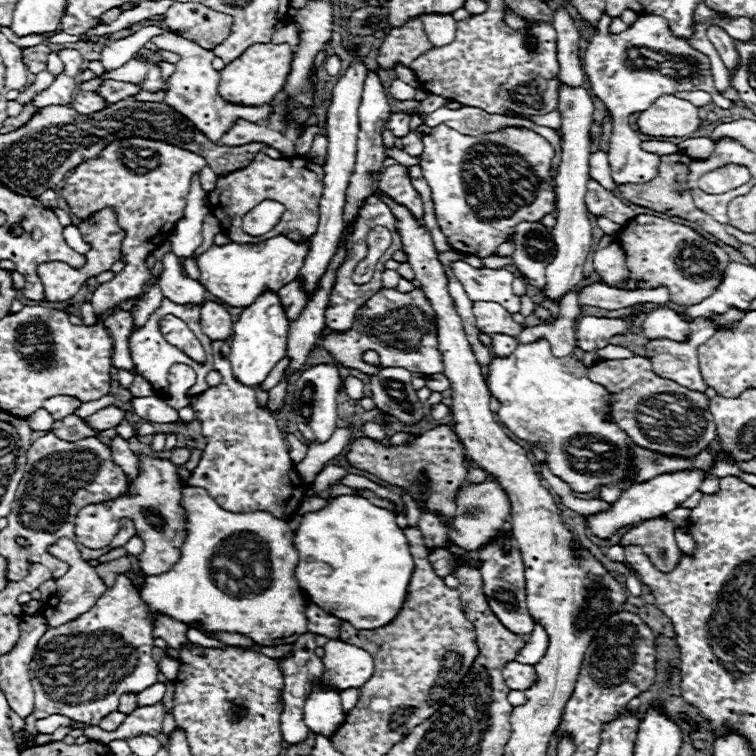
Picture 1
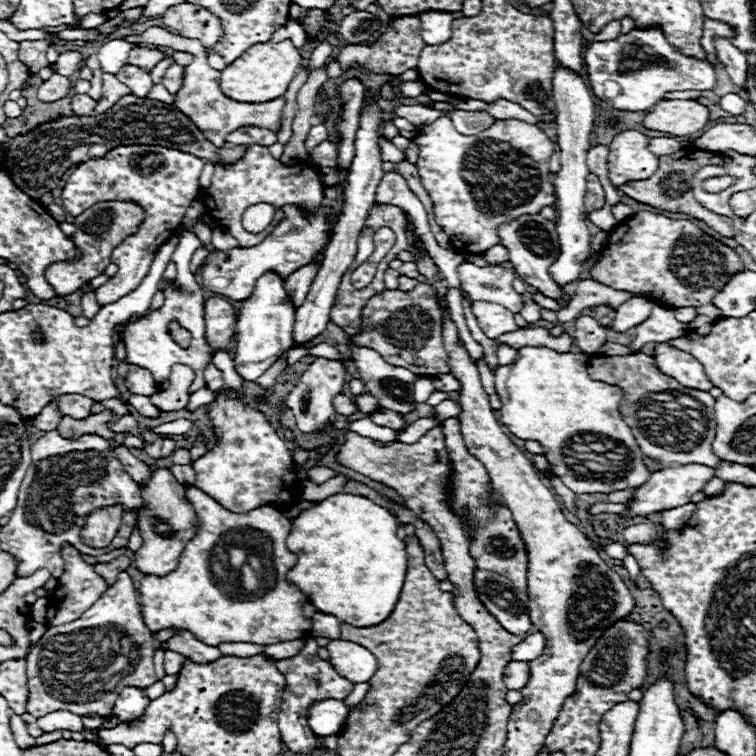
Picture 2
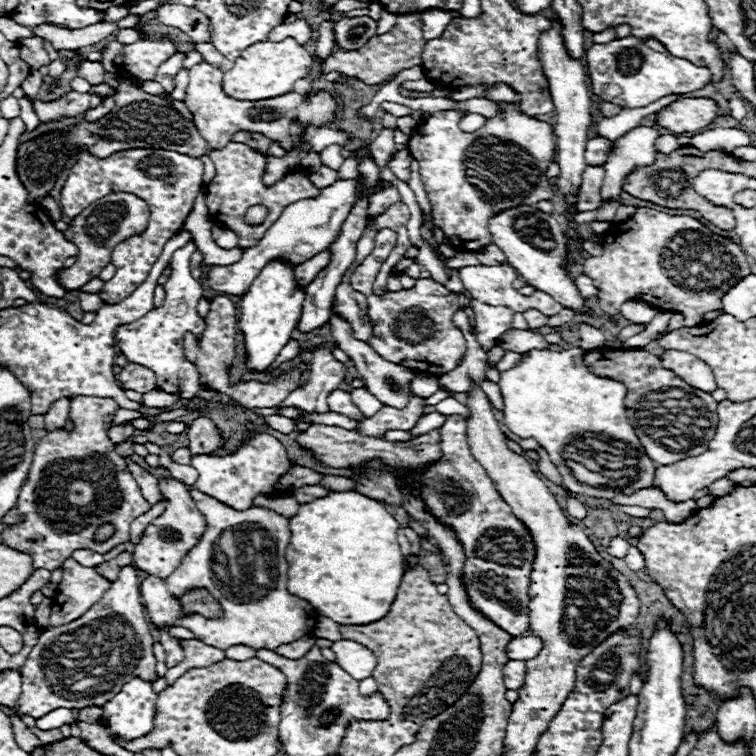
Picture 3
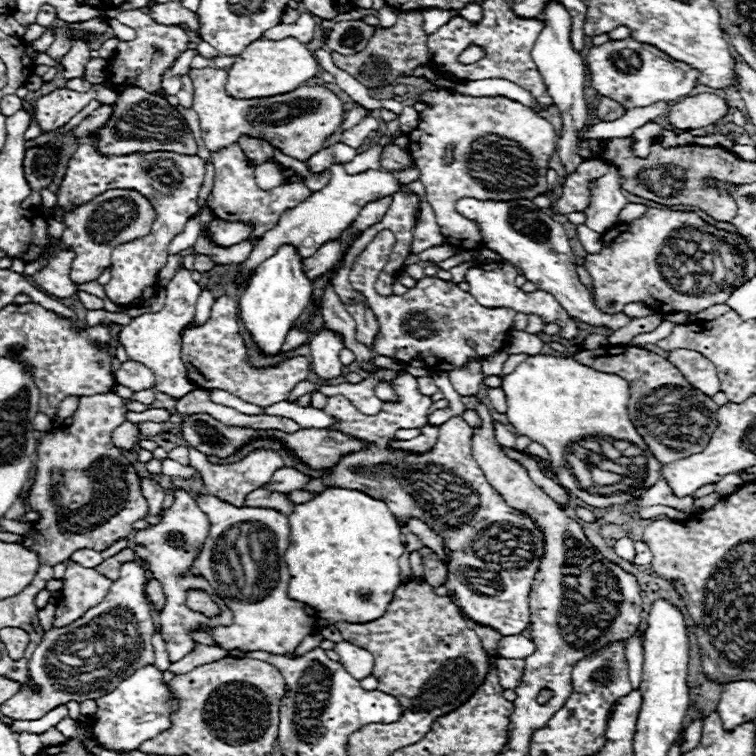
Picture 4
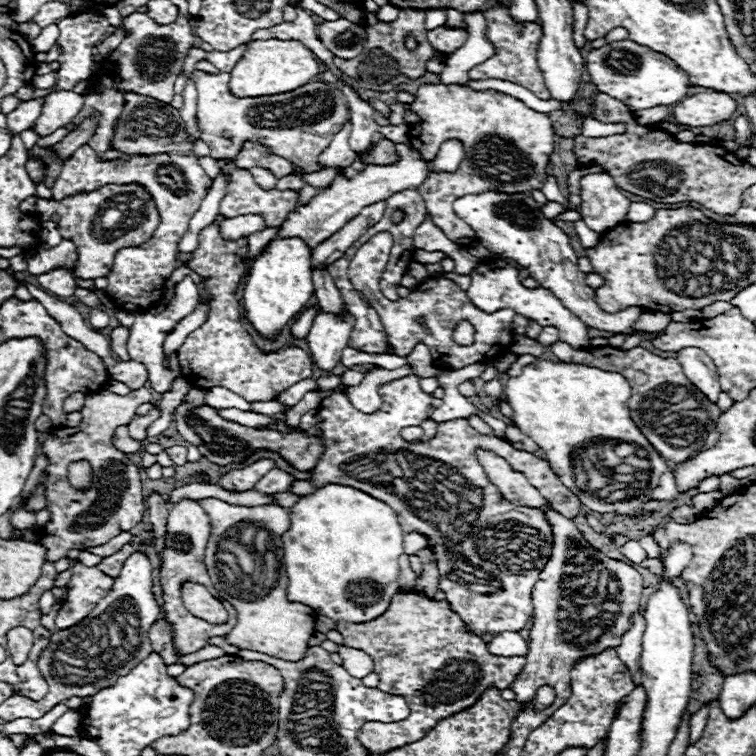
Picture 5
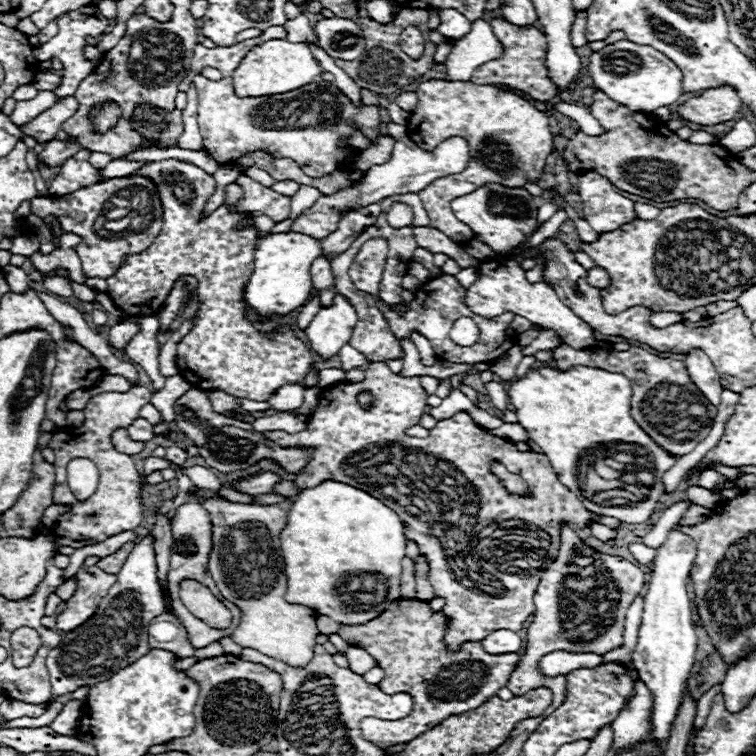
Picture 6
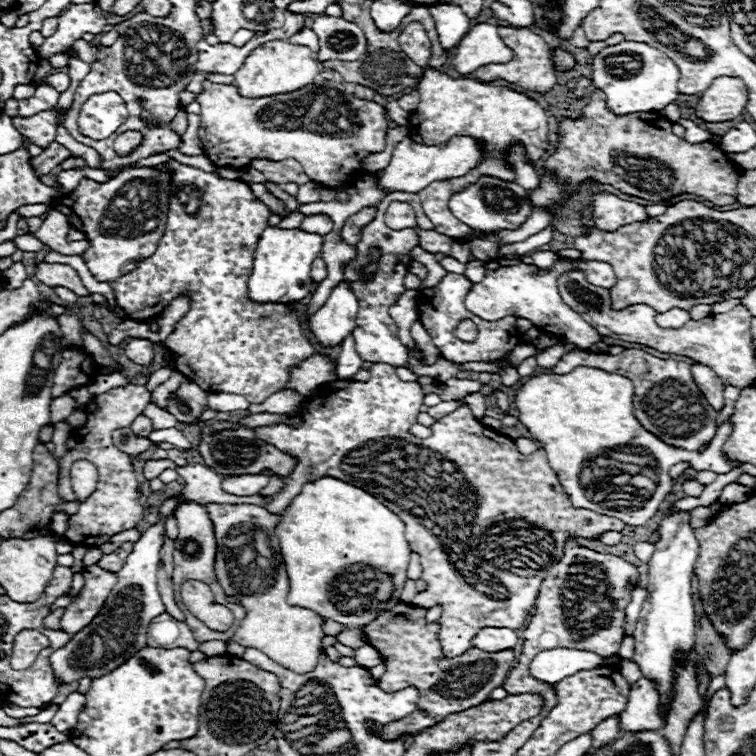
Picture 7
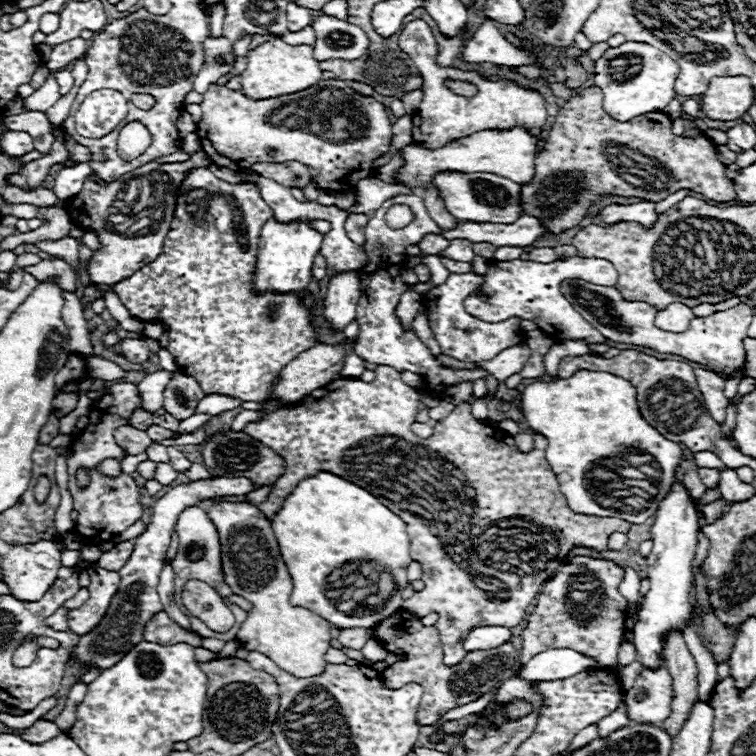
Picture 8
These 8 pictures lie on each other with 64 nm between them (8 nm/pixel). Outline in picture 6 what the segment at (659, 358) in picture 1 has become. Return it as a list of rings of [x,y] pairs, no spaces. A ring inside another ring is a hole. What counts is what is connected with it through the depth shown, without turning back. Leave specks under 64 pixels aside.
[[[693,349],[690,353],[685,354],[684,364],[686,364],[690,380],[700,388],[700,392],[712,404],[718,406],[720,404],[722,386],[720,386],[718,372],[716,372],[714,364],[710,362],[710,358],[701,349]]]

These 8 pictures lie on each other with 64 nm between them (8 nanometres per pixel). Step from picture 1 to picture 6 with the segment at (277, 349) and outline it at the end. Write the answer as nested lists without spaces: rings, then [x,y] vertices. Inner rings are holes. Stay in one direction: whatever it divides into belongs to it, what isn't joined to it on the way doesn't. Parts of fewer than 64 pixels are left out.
[[[284,232],[262,238],[254,252],[254,272],[244,290],[246,304],[262,320],[272,316],[286,316],[292,310],[304,306],[312,294],[310,266],[316,256],[320,256],[320,242],[304,234]]]

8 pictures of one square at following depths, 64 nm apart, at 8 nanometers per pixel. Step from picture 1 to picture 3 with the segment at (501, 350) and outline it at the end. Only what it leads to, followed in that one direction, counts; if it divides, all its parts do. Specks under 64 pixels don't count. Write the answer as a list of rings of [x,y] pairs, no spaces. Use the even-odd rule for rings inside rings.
[[[506,350],[506,352],[504,352],[504,358],[498,362],[498,370],[500,370],[500,372],[502,372],[502,370],[510,370],[512,366],[516,366],[516,362],[520,362],[520,358],[522,358],[522,354]]]

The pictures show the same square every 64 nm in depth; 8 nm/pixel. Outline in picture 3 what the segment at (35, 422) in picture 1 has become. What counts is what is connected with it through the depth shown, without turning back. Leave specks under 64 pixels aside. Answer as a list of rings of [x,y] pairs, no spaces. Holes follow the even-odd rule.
[[[60,398],[56,400],[48,412],[44,414],[44,424],[46,424],[46,430],[54,430],[54,428],[64,428],[68,420],[68,398]]]

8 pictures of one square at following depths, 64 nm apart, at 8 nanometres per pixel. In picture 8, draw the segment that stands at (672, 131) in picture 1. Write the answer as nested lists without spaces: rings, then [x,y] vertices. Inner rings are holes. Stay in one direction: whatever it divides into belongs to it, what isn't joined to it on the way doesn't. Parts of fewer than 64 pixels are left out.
[[[716,76],[702,94],[700,110],[712,120],[736,120],[752,102],[754,90],[746,76]]]

